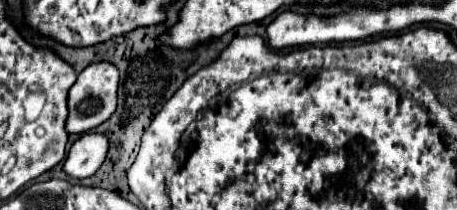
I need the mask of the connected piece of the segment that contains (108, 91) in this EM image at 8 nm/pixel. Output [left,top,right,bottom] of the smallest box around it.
[66,62,118,134]

